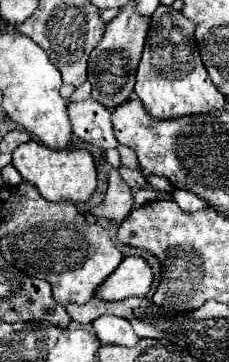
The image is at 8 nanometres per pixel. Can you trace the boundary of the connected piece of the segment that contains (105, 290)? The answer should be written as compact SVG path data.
M127 256L123 264L101 284L97 298L123 300L129 296L147 296L153 284L153 270L141 256Z

